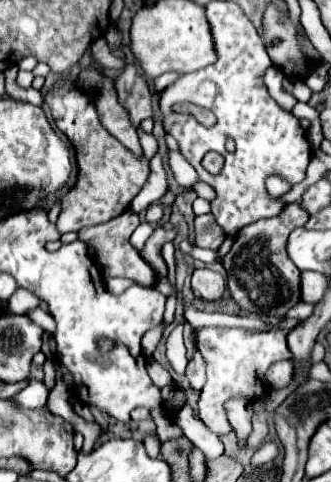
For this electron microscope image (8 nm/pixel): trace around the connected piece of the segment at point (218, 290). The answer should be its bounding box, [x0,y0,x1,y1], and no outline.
[192,268,224,302]

